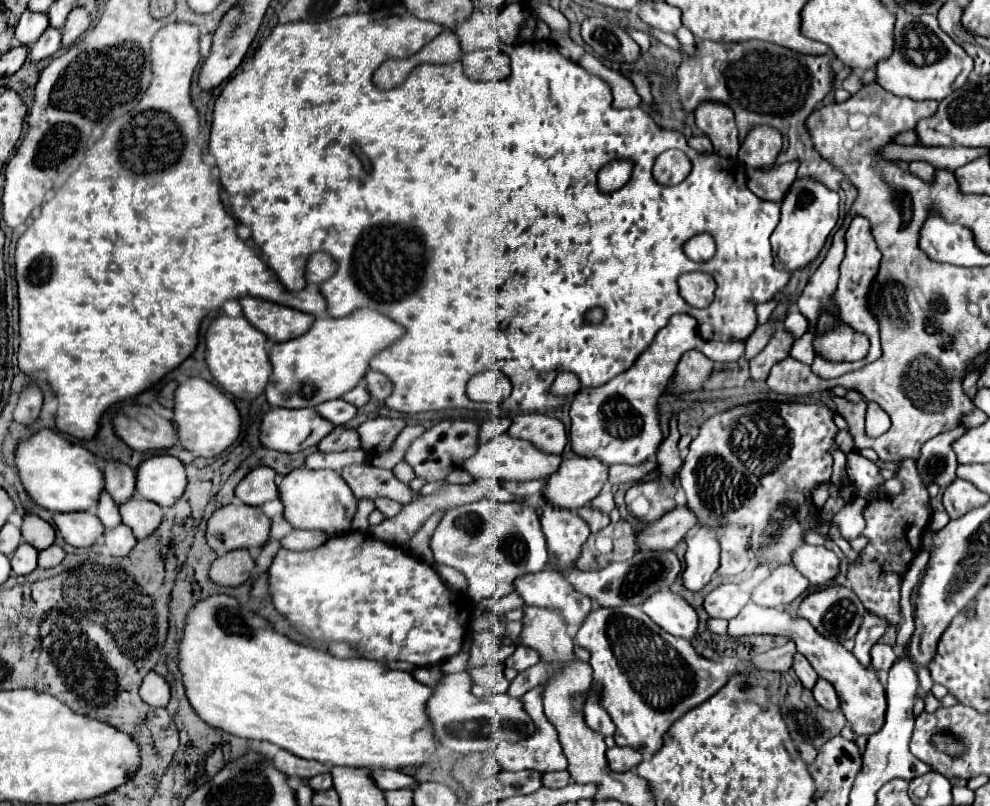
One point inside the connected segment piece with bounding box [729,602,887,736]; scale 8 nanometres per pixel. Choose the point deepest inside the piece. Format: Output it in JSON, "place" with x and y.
{"place":[862,697]}

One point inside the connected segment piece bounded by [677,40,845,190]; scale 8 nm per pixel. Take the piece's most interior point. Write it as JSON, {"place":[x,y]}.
{"place":[764,83]}

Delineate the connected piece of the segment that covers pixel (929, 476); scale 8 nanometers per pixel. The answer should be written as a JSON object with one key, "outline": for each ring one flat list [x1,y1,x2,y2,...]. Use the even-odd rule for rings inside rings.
{"outline":[[955,428,953,432,941,432,933,440,927,440,921,448,921,456,917,458,917,472,925,486,935,482,939,488,947,488,957,476,957,458,951,450,951,442,959,438,965,428]]}

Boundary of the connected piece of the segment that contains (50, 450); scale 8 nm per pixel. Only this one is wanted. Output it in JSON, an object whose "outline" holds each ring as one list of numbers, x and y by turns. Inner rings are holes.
{"outline":[[41,430,21,442,15,452,15,466,29,496,51,512,93,512,97,496,105,490,105,476,95,454,51,430]]}

